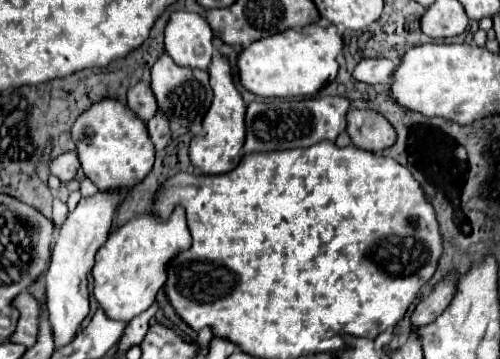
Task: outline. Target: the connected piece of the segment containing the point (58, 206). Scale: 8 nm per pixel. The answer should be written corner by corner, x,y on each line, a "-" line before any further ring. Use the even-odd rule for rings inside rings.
54,201
54,211
52,211
52,223
54,223
54,233
58,233
58,229
60,229
60,225
64,223
64,219
66,219
66,215
68,215
68,209
66,209
66,203
62,203
62,201

